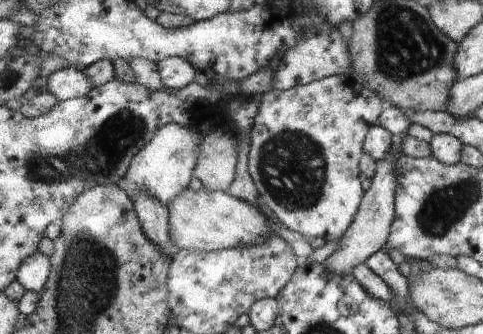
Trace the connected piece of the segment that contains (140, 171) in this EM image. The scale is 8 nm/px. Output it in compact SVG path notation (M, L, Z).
M168 123L159 129L154 138L138 151L130 163L125 177L125 181L129 184L127 191L130 193L147 191L169 208L182 190L188 188L194 176L199 145L193 141L191 135L189 128L181 127L178 123Z

